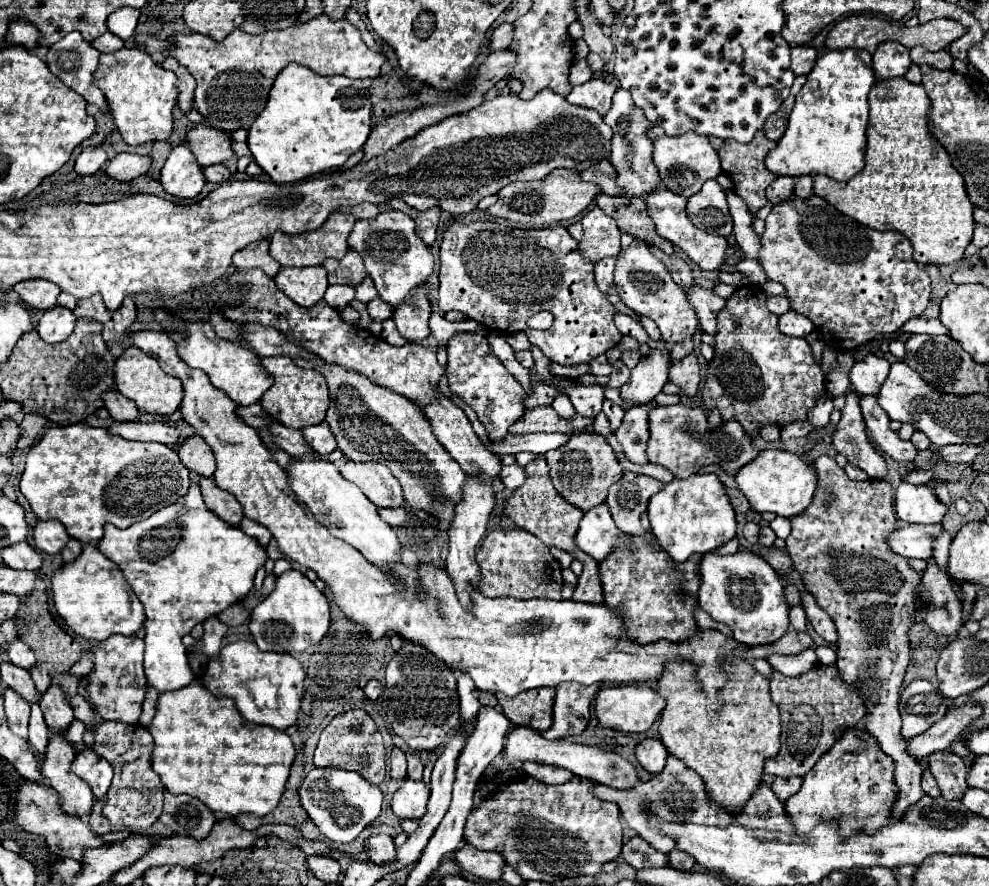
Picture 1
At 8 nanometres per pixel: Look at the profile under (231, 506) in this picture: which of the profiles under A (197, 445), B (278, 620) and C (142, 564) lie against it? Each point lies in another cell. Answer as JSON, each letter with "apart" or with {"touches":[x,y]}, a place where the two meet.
{"A":{"touches":[204,476]},"B":"apart","C":{"touches":[211,509]}}

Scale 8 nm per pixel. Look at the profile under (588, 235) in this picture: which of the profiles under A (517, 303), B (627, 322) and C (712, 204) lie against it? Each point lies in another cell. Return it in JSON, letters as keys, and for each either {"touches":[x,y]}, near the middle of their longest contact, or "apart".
{"A":{"touches":[579,246]},"B":"apart","C":"apart"}

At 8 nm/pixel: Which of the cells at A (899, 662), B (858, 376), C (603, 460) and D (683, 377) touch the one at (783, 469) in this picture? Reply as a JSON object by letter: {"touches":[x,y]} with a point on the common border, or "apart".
{"A":{"touches":[812,496]},"B":"apart","C":"apart","D":"apart"}

